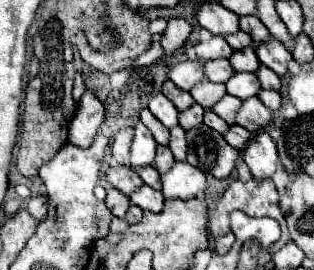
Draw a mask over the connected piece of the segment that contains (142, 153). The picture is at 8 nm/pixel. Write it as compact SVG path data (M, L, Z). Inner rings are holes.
M138 122L138 126L134 128L134 140L132 140L132 148L130 148L130 160L132 166L142 168L148 164L154 164L154 156L156 156L156 140L152 138L150 130Z

